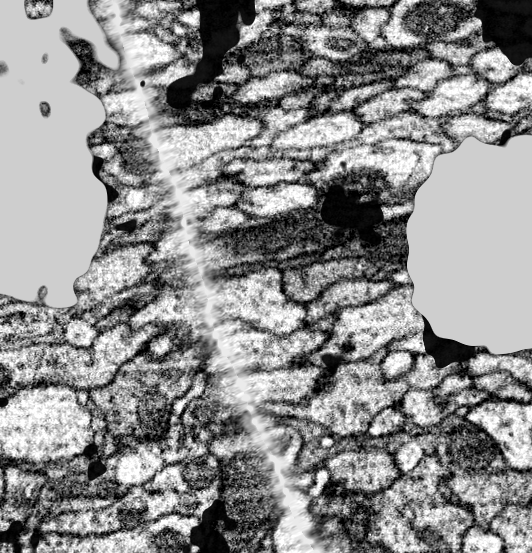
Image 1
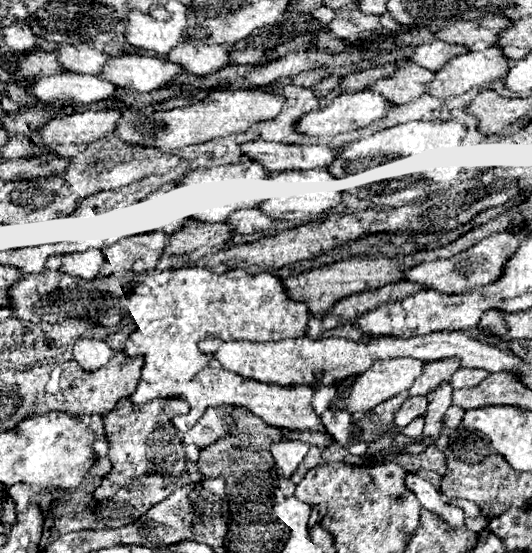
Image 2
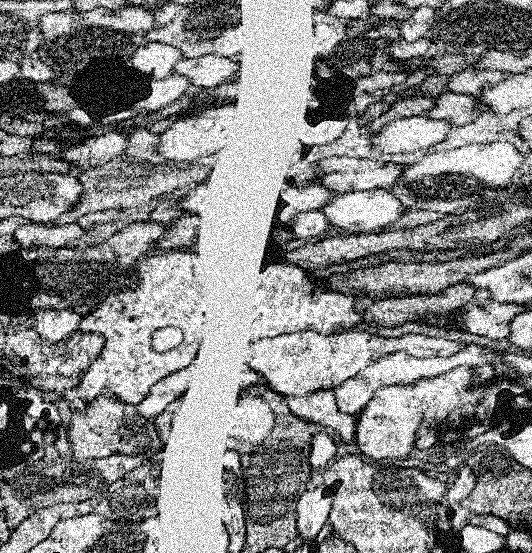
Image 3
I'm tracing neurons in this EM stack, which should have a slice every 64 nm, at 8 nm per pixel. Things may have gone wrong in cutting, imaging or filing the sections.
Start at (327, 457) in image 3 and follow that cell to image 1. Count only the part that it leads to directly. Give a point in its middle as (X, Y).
(285, 442)

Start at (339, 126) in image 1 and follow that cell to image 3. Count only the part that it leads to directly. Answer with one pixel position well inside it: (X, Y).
(411, 134)

